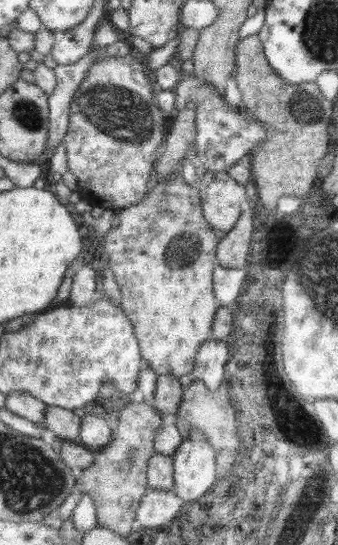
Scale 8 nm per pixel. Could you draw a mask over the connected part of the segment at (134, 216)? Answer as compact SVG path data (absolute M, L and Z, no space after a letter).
M179 170L176 173L172 173L168 179L162 179L162 181L157 181L157 184L152 184L147 196L141 203L122 208L116 212L117 217L121 221L119 226L117 228L111 228L108 233L102 235L102 239L104 245L103 254L108 260L107 266L113 271L115 281L120 289L120 295L122 297L121 308L126 312L127 317L133 324L134 334L138 339L140 347L140 354L143 359L147 359L150 368L159 376L174 375L180 378L182 375L187 375L187 373L191 373L194 370L197 351L199 351L201 344L210 337L217 308L221 306L215 297L212 286L212 273L218 265L216 250L220 239L214 235L214 229L210 227L210 224L206 223L206 219L202 213L202 205L197 186L193 187L185 183Z

